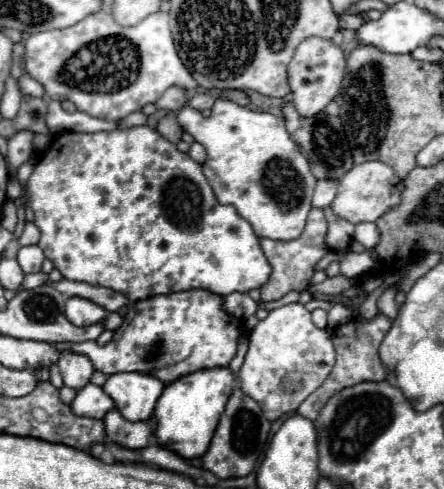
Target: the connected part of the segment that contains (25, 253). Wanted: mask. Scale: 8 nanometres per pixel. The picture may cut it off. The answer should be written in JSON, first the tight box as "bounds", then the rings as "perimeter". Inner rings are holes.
{"bounds":[18,245,44,273],"perimeter":[[[28,245],[28,247],[20,247],[18,251],[18,263],[22,267],[22,271],[28,273],[38,273],[42,269],[42,261],[44,261],[44,253],[38,245]]]}

